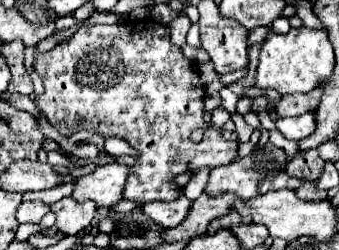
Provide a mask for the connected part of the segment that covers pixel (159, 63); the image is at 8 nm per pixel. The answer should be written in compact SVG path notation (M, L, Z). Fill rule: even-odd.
M147 19L147 21L121 21L117 25L91 25L91 27L79 27L77 33L59 43L57 47L53 47L51 51L39 55L35 59L35 71L41 75L43 79L43 85L45 85L45 91L41 97L35 99L39 111L51 119L53 123L61 125L61 133L69 133L65 131L65 125L69 127L81 127L81 129L93 129L93 131L99 131L103 135L115 135L115 137L123 137L129 141L129 145L133 149L137 149L141 153L141 157L137 159L137 163L131 167L131 173L127 177L127 185L125 185L125 199L135 199L135 201L141 201L141 203L149 203L149 201L171 201L175 197L179 197L181 193L175 191L175 183L173 183L173 177L179 175L179 173L185 173L185 171L197 171L197 169L203 169L203 167L219 167L219 165L227 165L231 163L235 157L237 157L237 141L225 141L223 135L211 127L205 125L203 121L203 97L205 97L205 89L203 89L203 83L195 71L195 63L189 61L183 51L179 47L175 47L169 39L169 31L159 25L157 21L153 19ZM193 129L205 129L205 135L199 143L193 143L191 141L191 133Z

